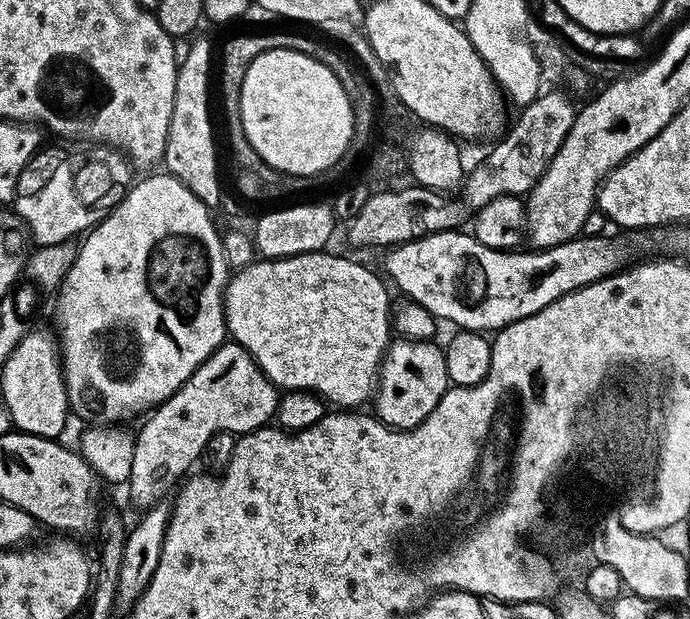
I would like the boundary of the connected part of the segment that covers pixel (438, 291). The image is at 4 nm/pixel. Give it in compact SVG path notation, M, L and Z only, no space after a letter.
M464 230L432 232L387 249L383 253L384 268L388 271L387 279L393 285L396 283L407 299L426 306L437 321L454 323L457 329L466 332L492 334L522 318L530 318L530 314L538 314L538 310L576 288L629 267L640 244L627 240L624 237L627 235L618 235L622 236L607 240L604 234L581 234L553 248L499 252L482 246L482 242Z

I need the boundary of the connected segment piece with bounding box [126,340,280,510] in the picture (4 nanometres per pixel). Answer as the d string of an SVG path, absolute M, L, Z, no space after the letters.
M230 340L215 349L200 364L198 370L175 394L154 408L146 417L138 434L135 433L134 457L131 458L131 472L128 475L126 491L131 502L140 510L157 503L163 496L162 490L170 480L183 477L195 461L201 459L206 442L218 432L229 432L241 436L254 429L265 427L274 417L280 394L276 386L265 378L265 374L254 362L242 345Z

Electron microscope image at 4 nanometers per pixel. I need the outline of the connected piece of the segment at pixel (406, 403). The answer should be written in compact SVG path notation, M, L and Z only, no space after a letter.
M393 339L380 364L374 393L375 415L389 428L416 428L438 406L449 387L443 347L432 340Z

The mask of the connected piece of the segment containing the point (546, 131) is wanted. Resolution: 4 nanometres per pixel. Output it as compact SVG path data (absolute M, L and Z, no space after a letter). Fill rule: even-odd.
M545 91L519 109L520 117L503 133L504 141L492 148L492 153L467 173L462 185L464 204L469 210L486 206L499 196L523 197L531 192L532 187L539 182L542 174L550 166L554 154L566 142L566 134L570 134L570 126L574 126L577 107L562 92ZM509 131L509 132L508 132ZM508 132L508 133L507 133Z

